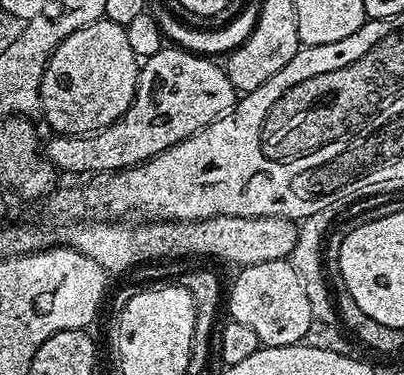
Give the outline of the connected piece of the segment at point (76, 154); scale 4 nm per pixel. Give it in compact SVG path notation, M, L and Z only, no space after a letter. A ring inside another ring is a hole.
M163 47L159 53L145 58L141 62L138 71L138 86L134 92L134 98L132 103L128 107L128 111L124 111L124 115L120 115L120 119L116 119L108 127L103 129L97 129L94 133L81 133L79 137L73 137L67 133L61 135L51 136L51 141L44 145L44 157L55 170L61 171L62 169L66 173L98 173L94 175L105 175L108 173L118 173L121 169L131 169L137 165L142 164L143 161L150 161L156 155L160 155L160 151L168 151L168 147L172 147L176 143L180 143L184 139L188 139L196 131L200 131L204 127L208 127L213 123L217 117L223 117L225 113L231 112L236 104L236 90L232 87L232 83L228 79L225 68L221 64L216 63L217 60L211 59L209 56L201 56L196 53L179 48L179 47Z

